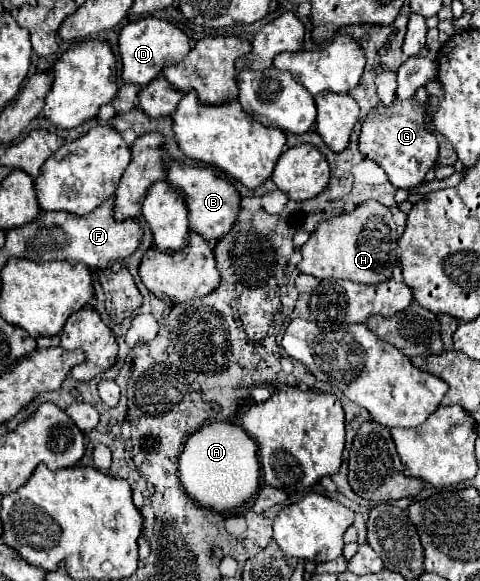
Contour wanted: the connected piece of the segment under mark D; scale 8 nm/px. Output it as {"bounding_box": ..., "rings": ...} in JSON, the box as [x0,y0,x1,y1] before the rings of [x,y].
{"bounding_box":[120,17,190,85],"rings":[[[144,17],[128,23],[120,31],[120,59],[122,59],[122,79],[126,83],[148,85],[160,75],[160,71],[172,63],[180,63],[190,51],[190,39],[176,25],[158,17]]]}

